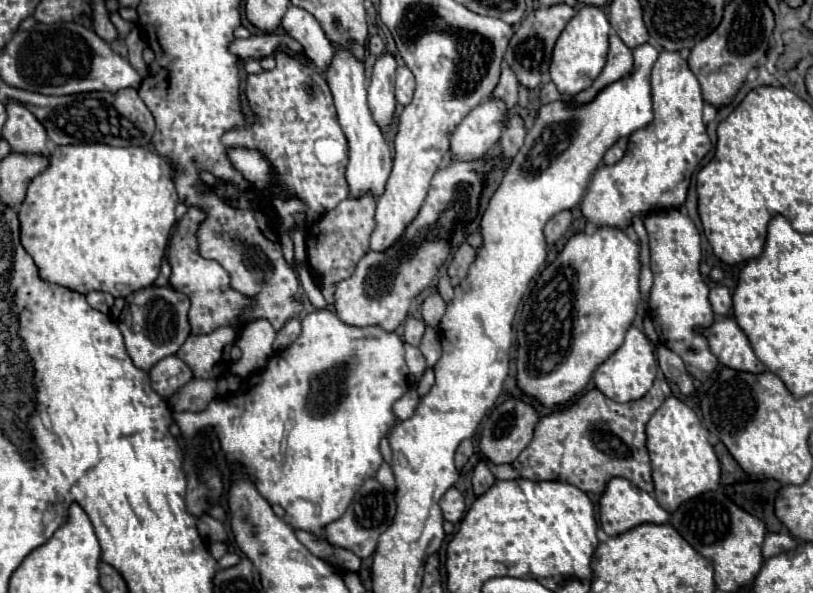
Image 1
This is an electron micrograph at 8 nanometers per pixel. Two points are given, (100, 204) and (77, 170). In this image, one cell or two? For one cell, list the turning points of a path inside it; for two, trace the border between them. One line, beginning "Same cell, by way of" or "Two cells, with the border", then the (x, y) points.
Same cell, by way of (86, 188)

